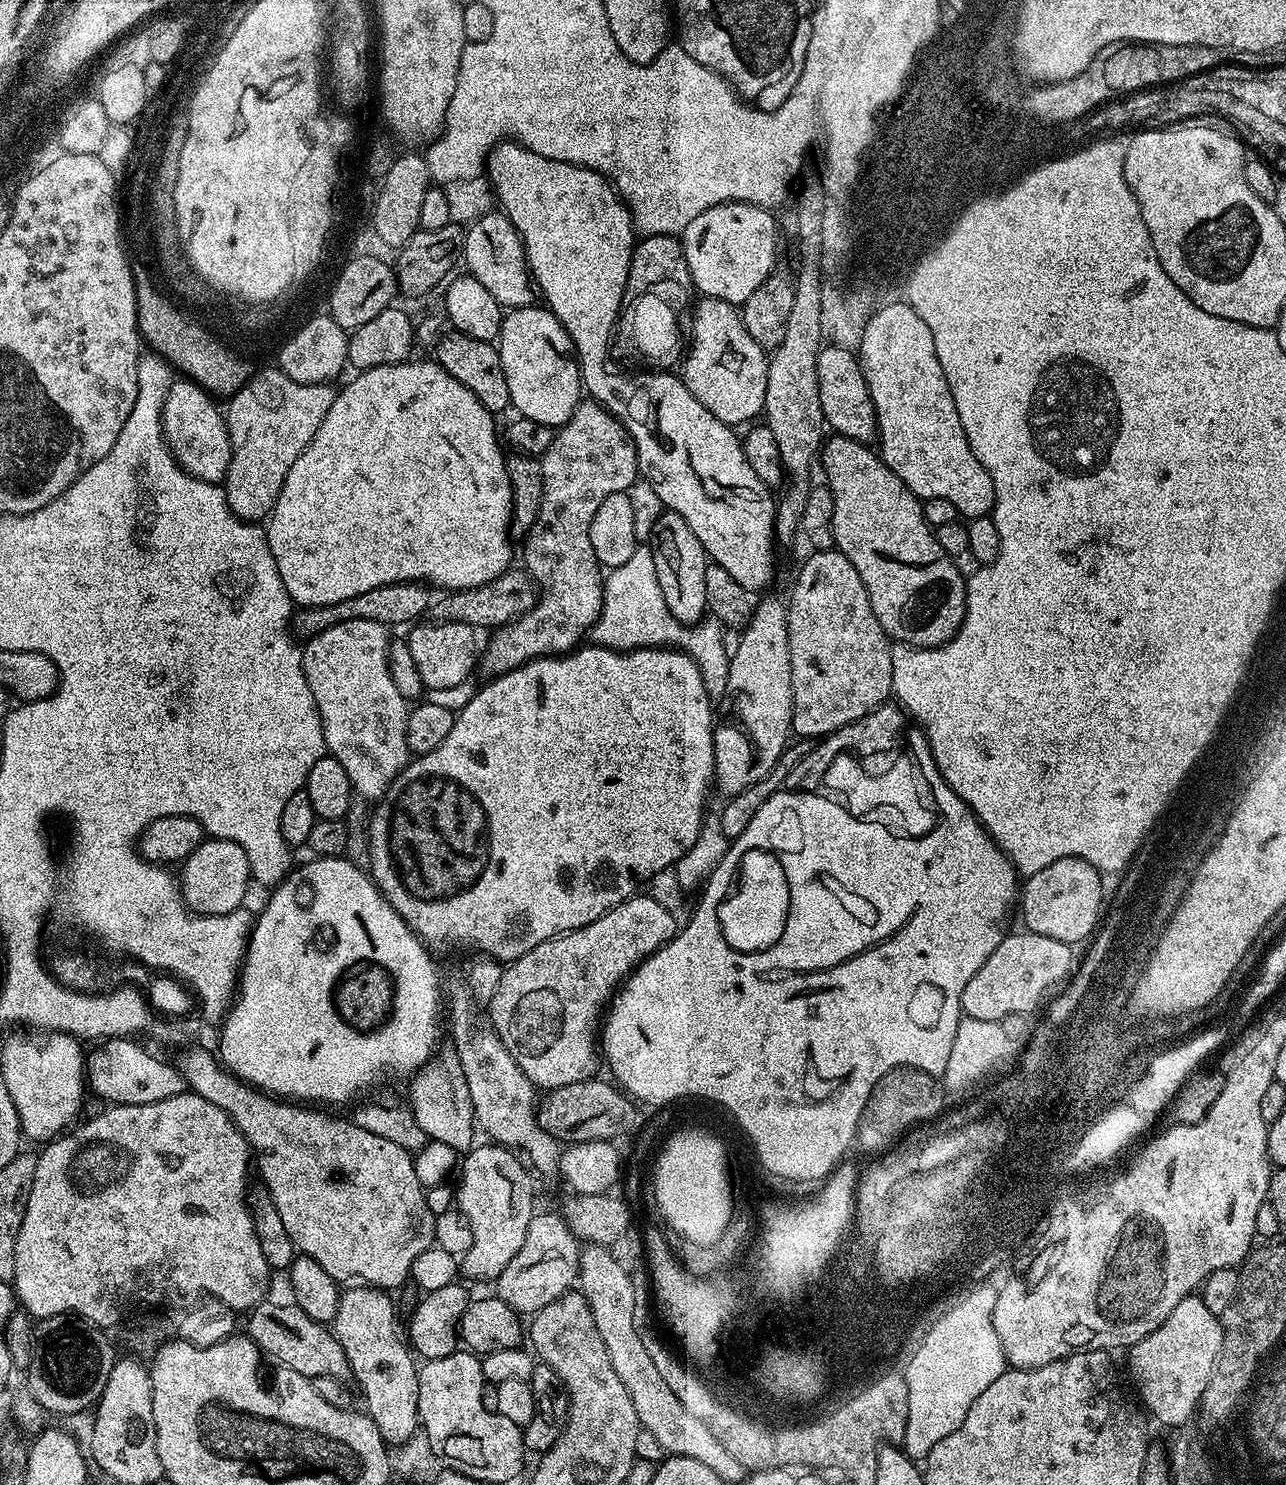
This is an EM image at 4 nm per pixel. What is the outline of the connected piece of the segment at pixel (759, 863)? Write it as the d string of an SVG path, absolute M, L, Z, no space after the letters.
M759 848L750 850L739 860L735 876L736 885L733 888L731 885L719 906L719 926L724 941L741 954L764 952L782 938L790 906L790 886L786 882L786 874L774 853Z

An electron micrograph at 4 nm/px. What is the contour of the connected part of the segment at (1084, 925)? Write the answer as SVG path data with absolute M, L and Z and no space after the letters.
M1058 858L1058 862L1050 862L1038 874L1027 877L1022 884L1022 895L1018 900L1018 908L1024 911L1023 927L1034 934L1046 934L1046 938L1058 938L1058 942L1073 946L1083 945L1095 933L1098 927L1098 919L1101 917L1100 902L1105 897L1106 891L1100 881L1100 871L1090 862L1082 858Z

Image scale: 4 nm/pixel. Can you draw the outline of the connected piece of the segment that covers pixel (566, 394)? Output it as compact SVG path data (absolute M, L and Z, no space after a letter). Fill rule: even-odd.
M536 307L514 308L503 313L498 351L506 390L510 390L511 407L517 408L523 419L556 430L570 419L582 402L580 362L562 322L547 307Z

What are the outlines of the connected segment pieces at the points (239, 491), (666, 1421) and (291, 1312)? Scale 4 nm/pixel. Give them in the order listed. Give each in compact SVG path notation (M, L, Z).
M273 366L265 372L251 377L226 404L228 441L232 457L222 487L228 509L237 520L260 522L272 515L282 482L290 474L290 466L298 462L298 454L310 446L326 410L334 402L336 392L331 383L299 384L294 382L279 367Z
M587 1245L585 1249L578 1256L578 1286L580 1284L580 1292L591 1306L596 1329L604 1340L612 1367L634 1402L641 1427L652 1434L664 1448L663 1451L675 1456L695 1458L708 1466L708 1458L712 1454L710 1450L714 1446L722 1445L715 1440L715 1429L708 1427L705 1419L688 1413L686 1406L671 1393L670 1386L657 1371L655 1363L643 1346L640 1334L634 1326L634 1286L629 1269L605 1245Z
M261 1302L251 1309L247 1335L260 1347L265 1357L273 1356L277 1365L294 1370L298 1374L315 1378L334 1376L344 1378L349 1375L348 1359L335 1335L325 1325L311 1320L295 1303L267 1304Z

